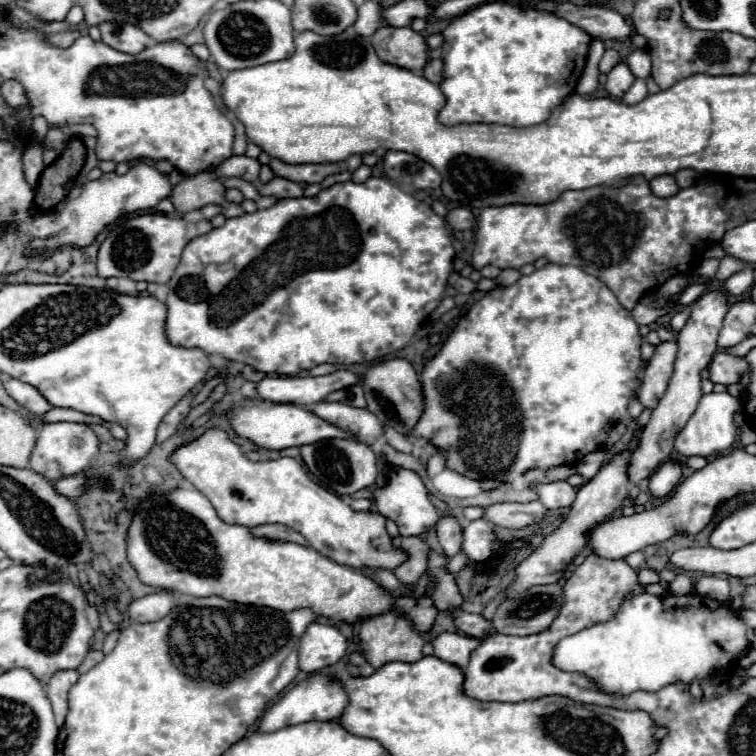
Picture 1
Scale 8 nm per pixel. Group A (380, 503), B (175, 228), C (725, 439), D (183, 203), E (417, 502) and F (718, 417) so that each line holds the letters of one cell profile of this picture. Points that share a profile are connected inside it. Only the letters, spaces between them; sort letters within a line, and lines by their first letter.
A E
B
C F
D

